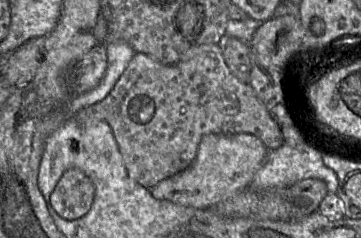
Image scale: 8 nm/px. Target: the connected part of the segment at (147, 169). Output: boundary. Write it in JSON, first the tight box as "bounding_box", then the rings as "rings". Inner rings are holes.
{"bounding_box":[75,44,284,189],"rings":[[[204,44],[192,48],[182,60],[173,65],[161,64],[144,53],[136,52],[110,93],[102,101],[79,110],[75,119],[80,125],[92,124],[101,120],[106,121],[112,129],[129,177],[147,189],[153,188],[162,180],[174,176],[190,166],[196,157],[199,142],[205,134],[249,133],[259,138],[268,150],[277,149],[284,143],[280,128],[270,116],[265,105],[257,97],[249,83],[241,82],[232,74],[218,44]]]}

